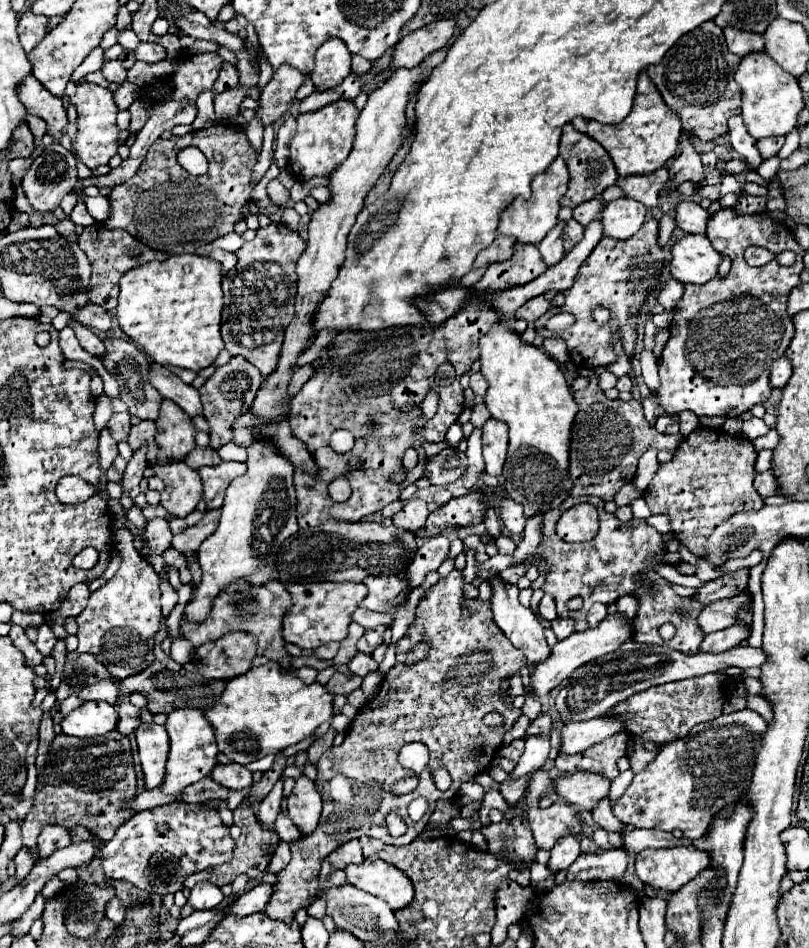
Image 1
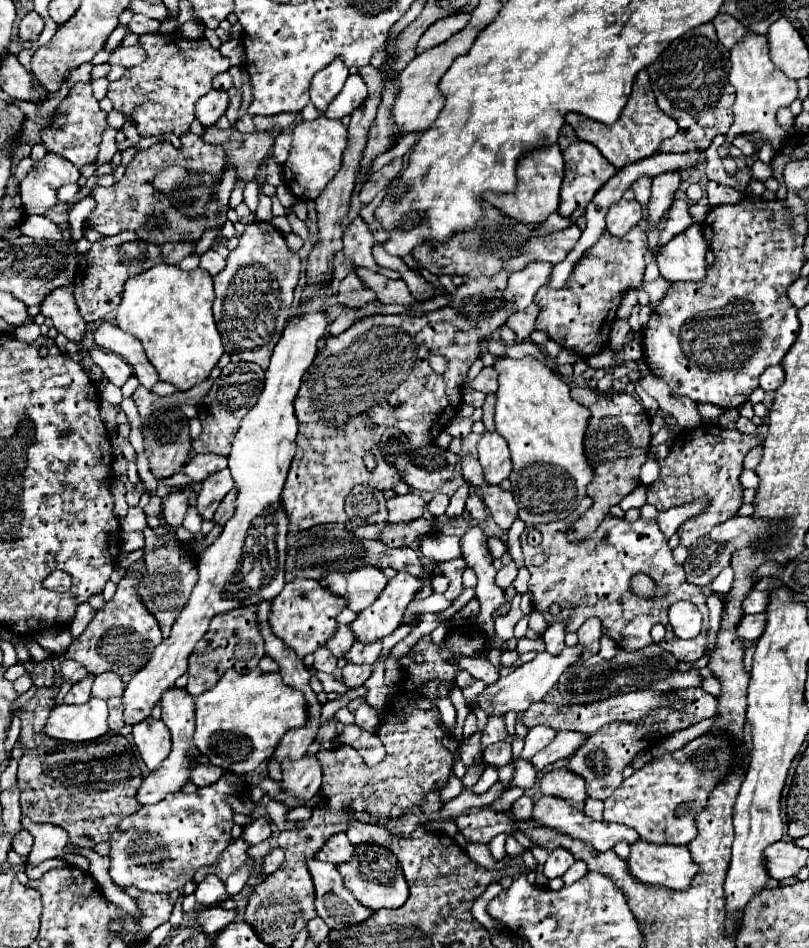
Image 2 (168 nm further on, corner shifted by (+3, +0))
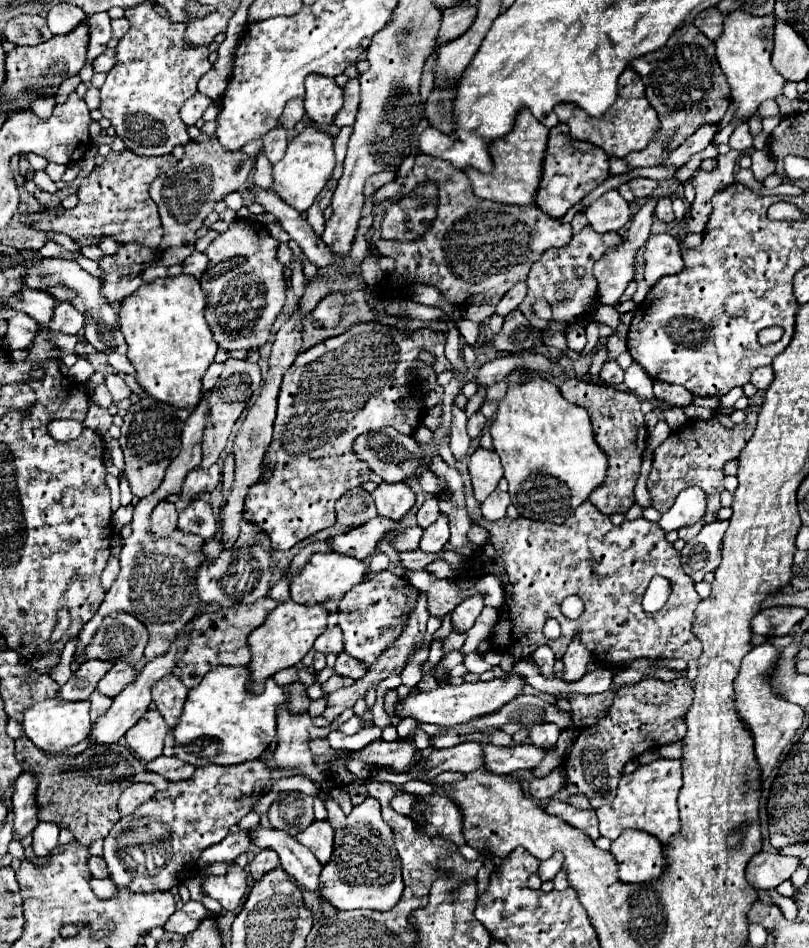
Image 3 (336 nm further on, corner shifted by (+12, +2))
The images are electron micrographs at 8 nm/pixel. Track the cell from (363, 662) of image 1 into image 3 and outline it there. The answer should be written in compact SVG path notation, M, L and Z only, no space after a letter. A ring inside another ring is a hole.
M333 674L333 676L323 684L323 690L325 690L327 694L331 694L331 692L335 692L335 690L339 690L339 688L345 688L345 686L351 686L351 684L353 684L353 680L349 680L349 678L345 678L345 676Z

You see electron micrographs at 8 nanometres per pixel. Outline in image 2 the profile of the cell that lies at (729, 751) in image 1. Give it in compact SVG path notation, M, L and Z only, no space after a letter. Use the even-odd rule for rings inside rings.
M750 722L742 728L742 748L734 744L730 732L706 732L696 740L688 742L684 748L654 758L636 770L630 778L614 790L610 798L604 800L604 820L618 822L634 828L642 840L654 844L688 844L696 838L696 816L702 806L708 804L710 792L738 766L746 768L750 762Z

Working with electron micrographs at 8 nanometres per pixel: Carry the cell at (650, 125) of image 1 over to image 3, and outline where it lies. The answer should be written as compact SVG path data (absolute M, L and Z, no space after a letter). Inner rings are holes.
M627 68L619 76L617 100L601 118L591 118L585 110L581 110L575 104L557 104L555 106L555 114L559 116L561 122L565 122L571 128L571 136L573 138L597 144L609 156L617 156L617 158L625 158L629 152L643 150L653 140L655 130L659 128L657 112L647 102L643 80L641 80L641 76L637 76L637 72L633 68Z

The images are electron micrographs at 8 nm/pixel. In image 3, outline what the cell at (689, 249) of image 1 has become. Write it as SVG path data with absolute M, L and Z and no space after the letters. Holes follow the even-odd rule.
M651 234L649 240L645 242L643 264L645 264L643 278L647 286L657 284L661 276L681 272L683 258L677 238L671 234Z

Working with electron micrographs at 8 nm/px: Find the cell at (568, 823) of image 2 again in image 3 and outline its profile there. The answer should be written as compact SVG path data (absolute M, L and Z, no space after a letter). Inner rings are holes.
M551 800L547 804L545 812L547 814L553 814L553 816L559 816L567 824L583 830L591 840L597 840L599 838L595 810L579 810L579 808L573 808L571 804L565 804L565 802L559 802L559 800Z

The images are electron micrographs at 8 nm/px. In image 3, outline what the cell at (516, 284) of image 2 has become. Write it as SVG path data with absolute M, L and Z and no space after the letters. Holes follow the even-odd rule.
M525 282L513 286L513 288L511 288L511 290L509 290L501 300L499 300L495 312L501 314L501 316L507 316L509 312L513 312L513 310L523 302L525 294L527 294L527 286L525 286Z

